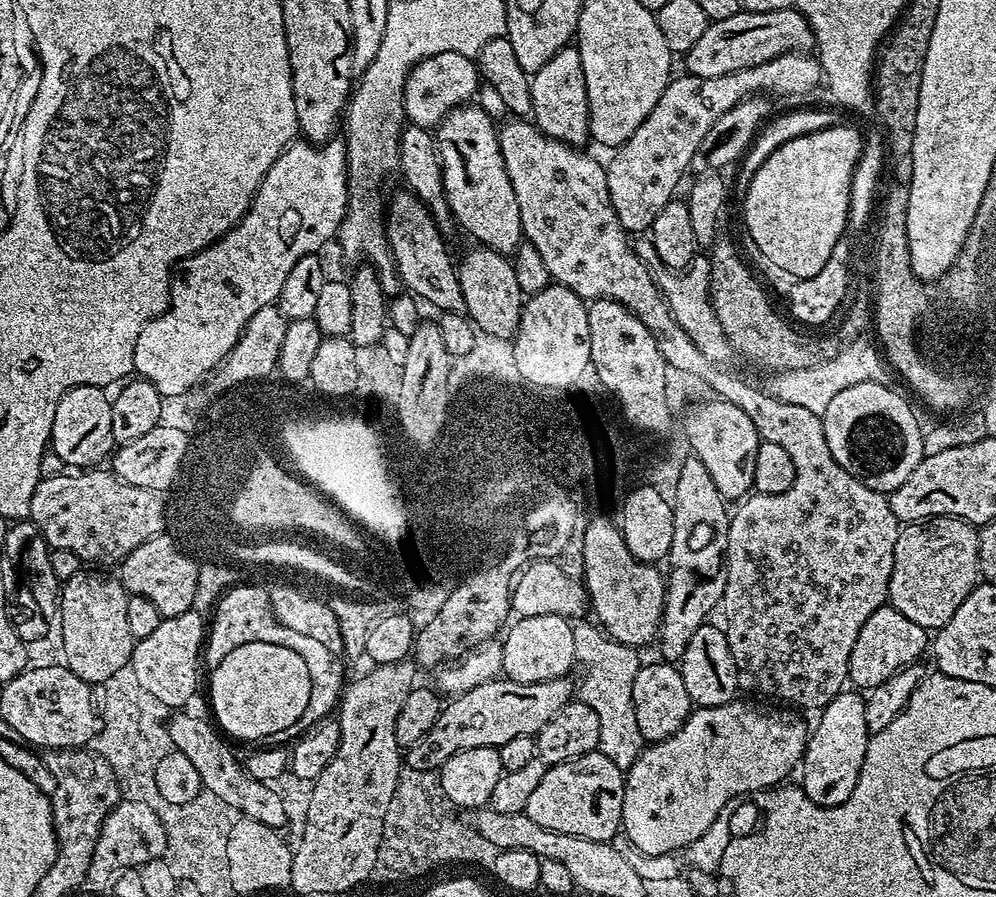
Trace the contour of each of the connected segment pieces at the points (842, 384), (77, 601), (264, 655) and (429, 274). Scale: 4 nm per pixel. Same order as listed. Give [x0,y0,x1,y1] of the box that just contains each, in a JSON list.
[[766,338,888,416],[62,570,134,686],[210,640,311,740],[386,190,468,313]]

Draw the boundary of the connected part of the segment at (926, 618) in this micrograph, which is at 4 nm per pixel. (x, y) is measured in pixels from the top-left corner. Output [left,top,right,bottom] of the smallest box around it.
[887,516,979,628]

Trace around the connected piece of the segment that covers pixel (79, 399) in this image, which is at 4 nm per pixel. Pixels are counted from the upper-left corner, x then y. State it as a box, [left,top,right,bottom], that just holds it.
[51,384,114,470]

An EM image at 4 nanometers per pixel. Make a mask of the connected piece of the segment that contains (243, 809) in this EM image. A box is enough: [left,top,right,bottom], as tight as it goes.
[167,710,288,830]

